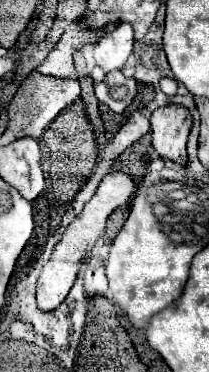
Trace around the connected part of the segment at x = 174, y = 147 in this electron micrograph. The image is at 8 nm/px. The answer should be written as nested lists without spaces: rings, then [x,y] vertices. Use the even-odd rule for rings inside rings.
[[[167,104],[151,114],[151,142],[161,158],[187,164],[187,136],[193,118],[185,106]]]

